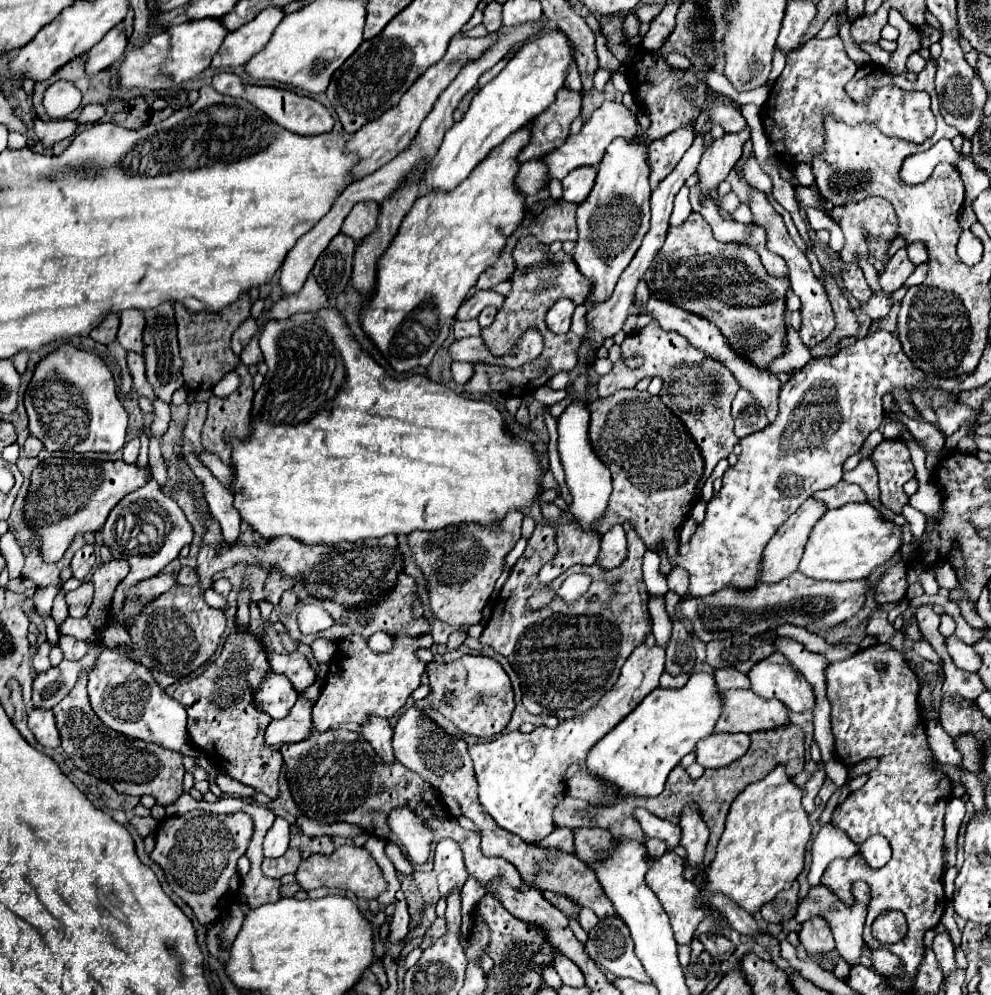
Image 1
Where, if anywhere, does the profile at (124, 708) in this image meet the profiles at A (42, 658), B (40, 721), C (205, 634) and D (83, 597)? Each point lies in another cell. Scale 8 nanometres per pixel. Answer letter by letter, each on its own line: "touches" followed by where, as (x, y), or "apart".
A: apart
B: apart
C: touches (147, 670)
D: apart

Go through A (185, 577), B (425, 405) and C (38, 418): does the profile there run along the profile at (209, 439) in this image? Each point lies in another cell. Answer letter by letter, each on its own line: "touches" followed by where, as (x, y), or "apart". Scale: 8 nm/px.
A: apart
B: touches (240, 436)
C: apart

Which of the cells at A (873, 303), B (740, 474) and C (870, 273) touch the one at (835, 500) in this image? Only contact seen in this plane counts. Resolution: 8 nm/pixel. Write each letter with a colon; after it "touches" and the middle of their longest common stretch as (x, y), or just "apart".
A: apart
B: touches (826, 488)
C: apart

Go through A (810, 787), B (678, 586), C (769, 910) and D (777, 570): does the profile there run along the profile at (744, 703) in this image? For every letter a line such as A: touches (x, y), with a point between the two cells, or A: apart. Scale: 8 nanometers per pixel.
A: apart
B: apart
C: apart
D: apart

